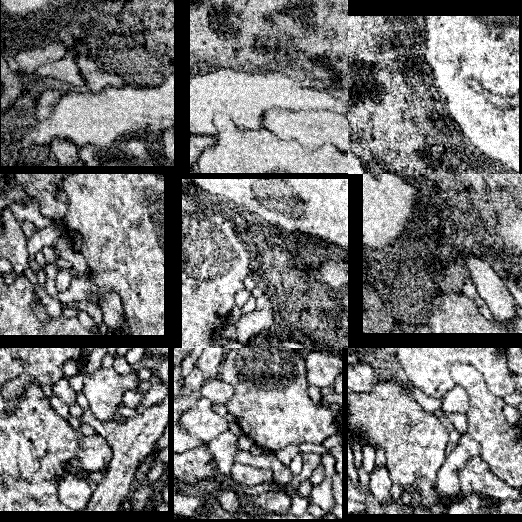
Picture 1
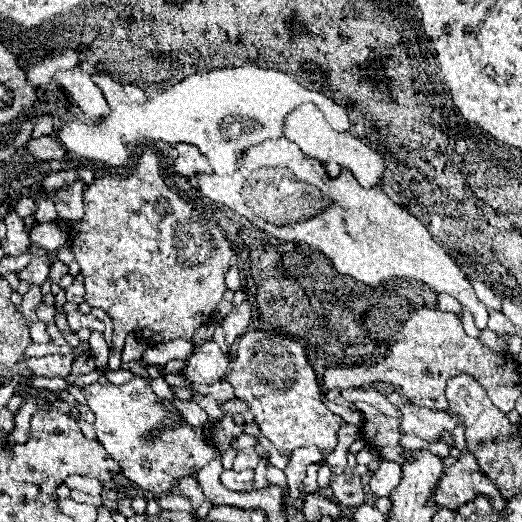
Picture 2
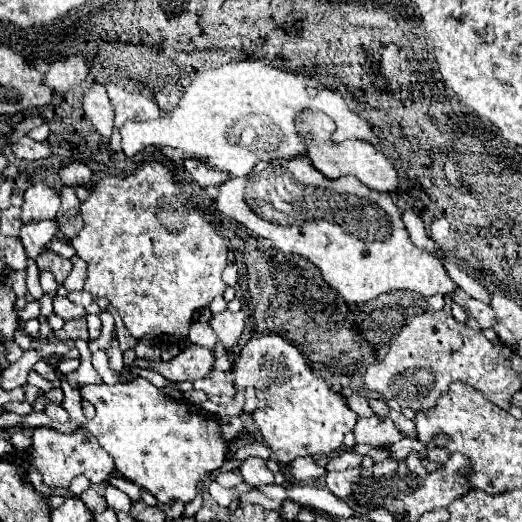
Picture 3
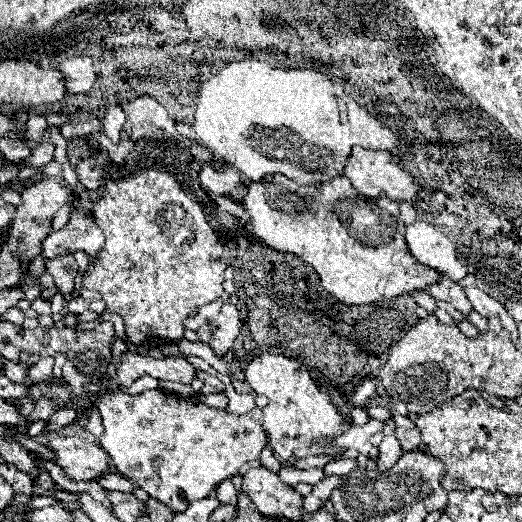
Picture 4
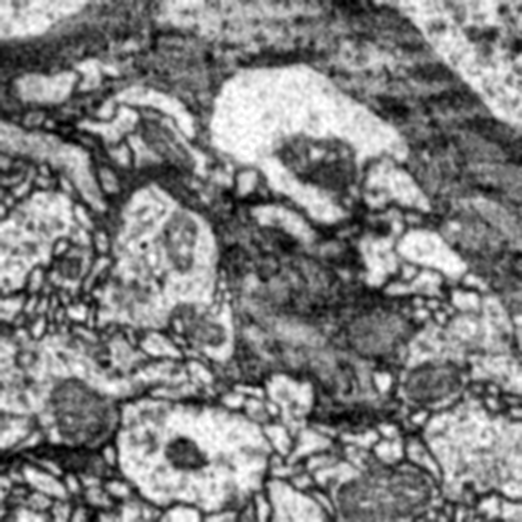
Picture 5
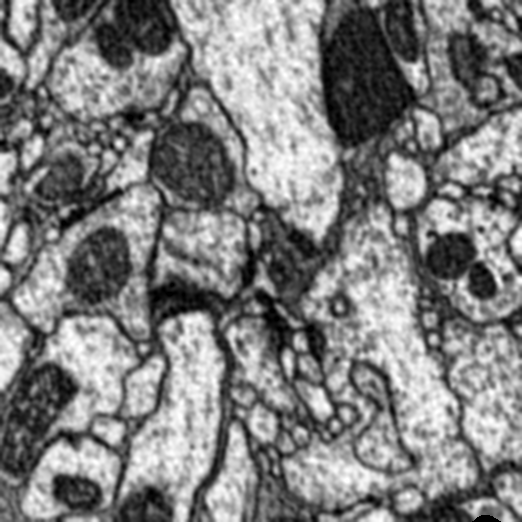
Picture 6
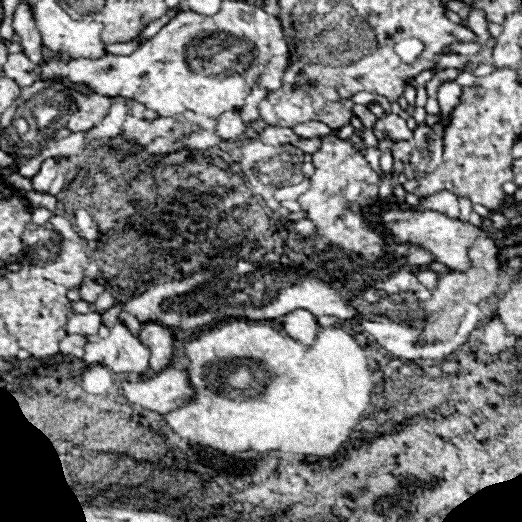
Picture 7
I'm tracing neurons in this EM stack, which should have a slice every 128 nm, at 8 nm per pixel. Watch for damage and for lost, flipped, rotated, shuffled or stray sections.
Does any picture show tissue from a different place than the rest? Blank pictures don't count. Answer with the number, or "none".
6

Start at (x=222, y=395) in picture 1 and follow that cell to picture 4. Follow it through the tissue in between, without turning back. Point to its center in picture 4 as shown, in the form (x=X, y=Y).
(x=208, y=380)

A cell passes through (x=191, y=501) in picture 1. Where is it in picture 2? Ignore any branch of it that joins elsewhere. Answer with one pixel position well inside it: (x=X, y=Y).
(x=176, y=502)

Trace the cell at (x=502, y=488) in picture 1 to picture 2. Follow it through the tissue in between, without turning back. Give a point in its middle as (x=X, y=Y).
(x=458, y=485)

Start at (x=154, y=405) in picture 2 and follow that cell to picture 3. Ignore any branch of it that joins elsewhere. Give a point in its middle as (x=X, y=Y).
(x=165, y=445)

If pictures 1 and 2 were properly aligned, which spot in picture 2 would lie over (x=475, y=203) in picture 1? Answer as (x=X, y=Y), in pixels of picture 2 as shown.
(x=461, y=218)

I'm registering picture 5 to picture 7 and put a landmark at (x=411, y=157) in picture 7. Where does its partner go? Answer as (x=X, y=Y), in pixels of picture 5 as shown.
(x=79, y=274)

